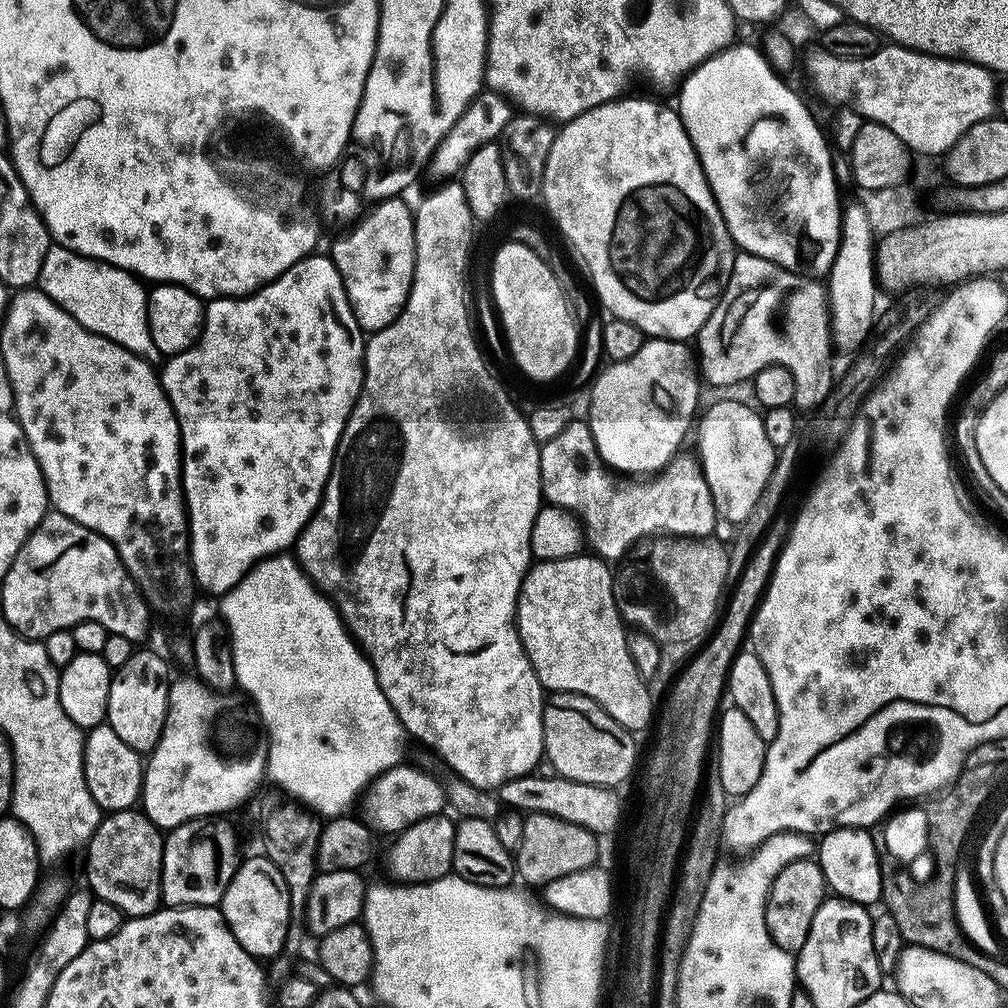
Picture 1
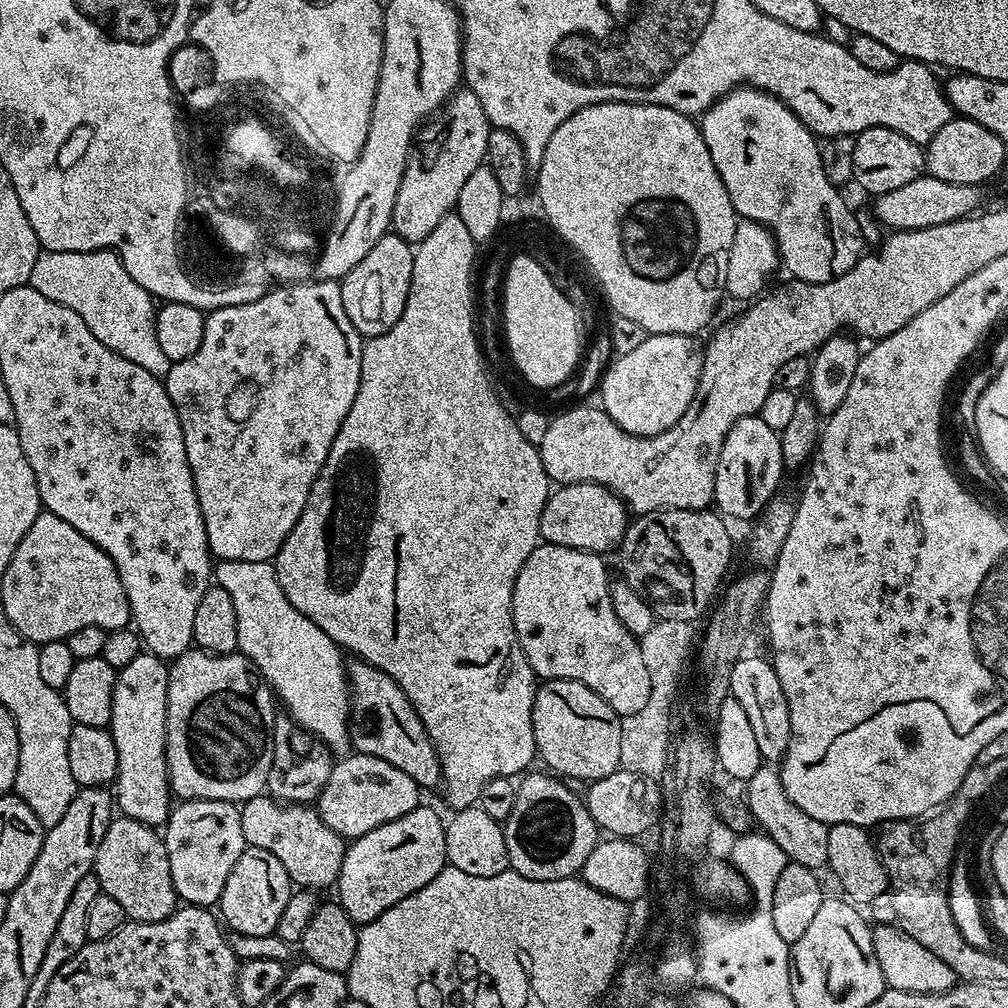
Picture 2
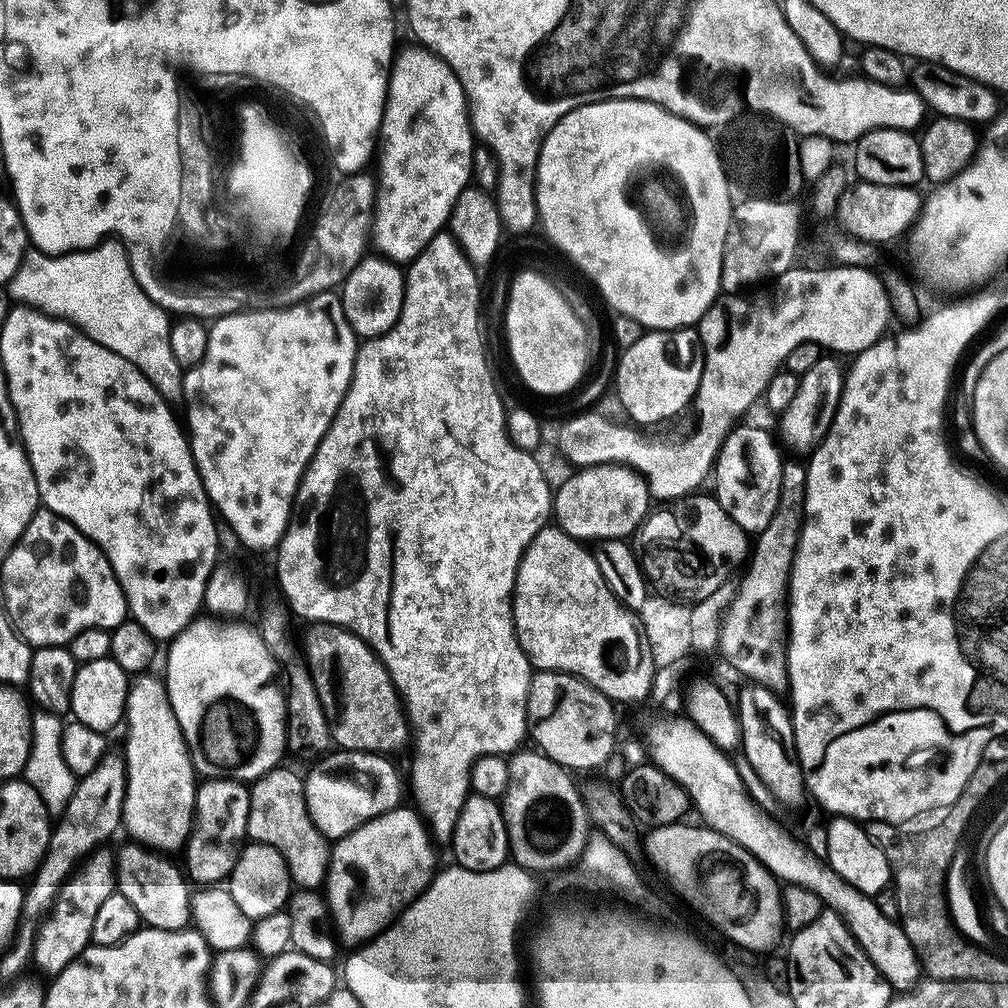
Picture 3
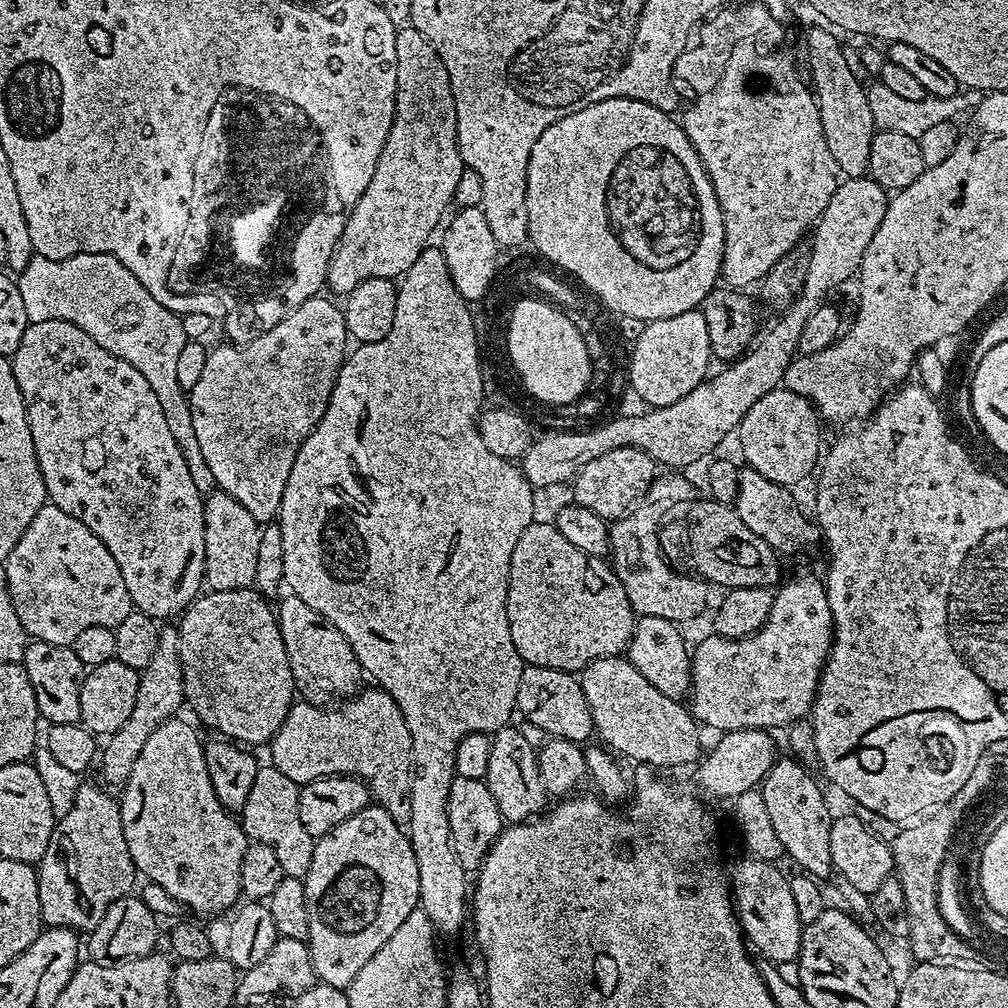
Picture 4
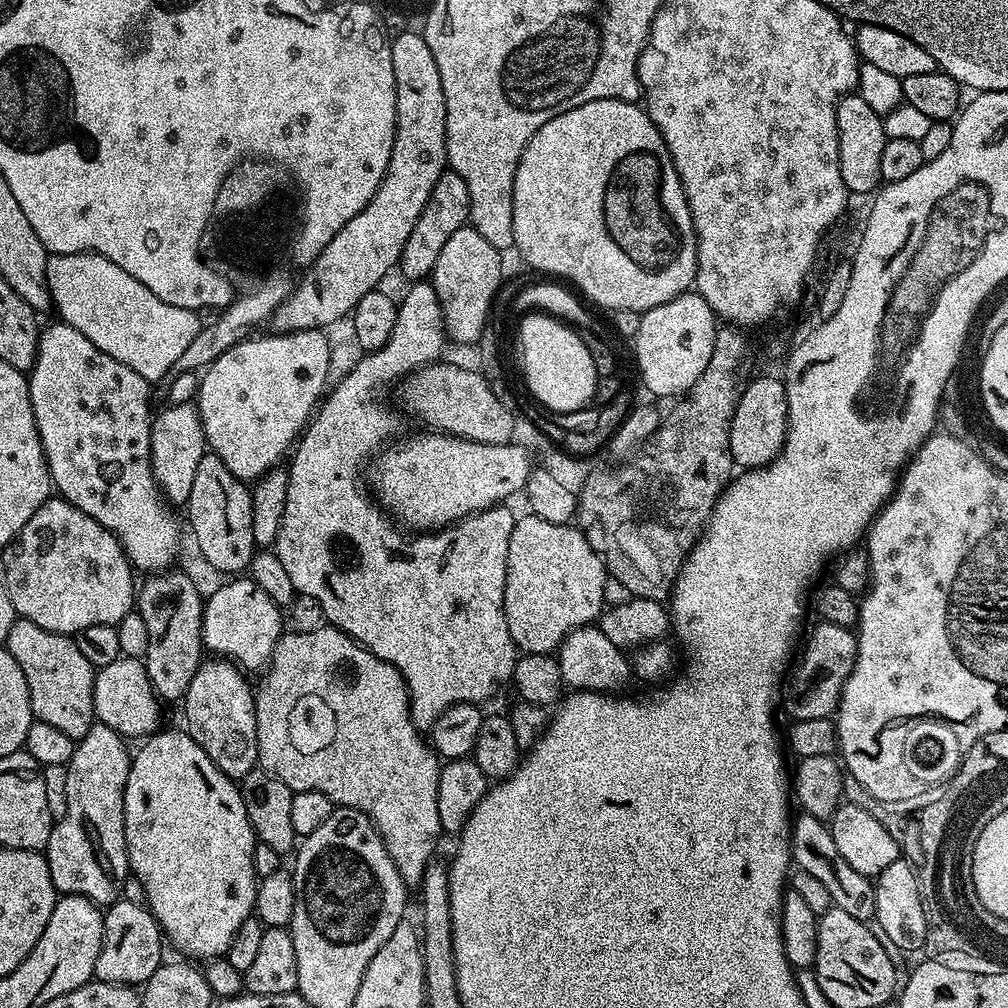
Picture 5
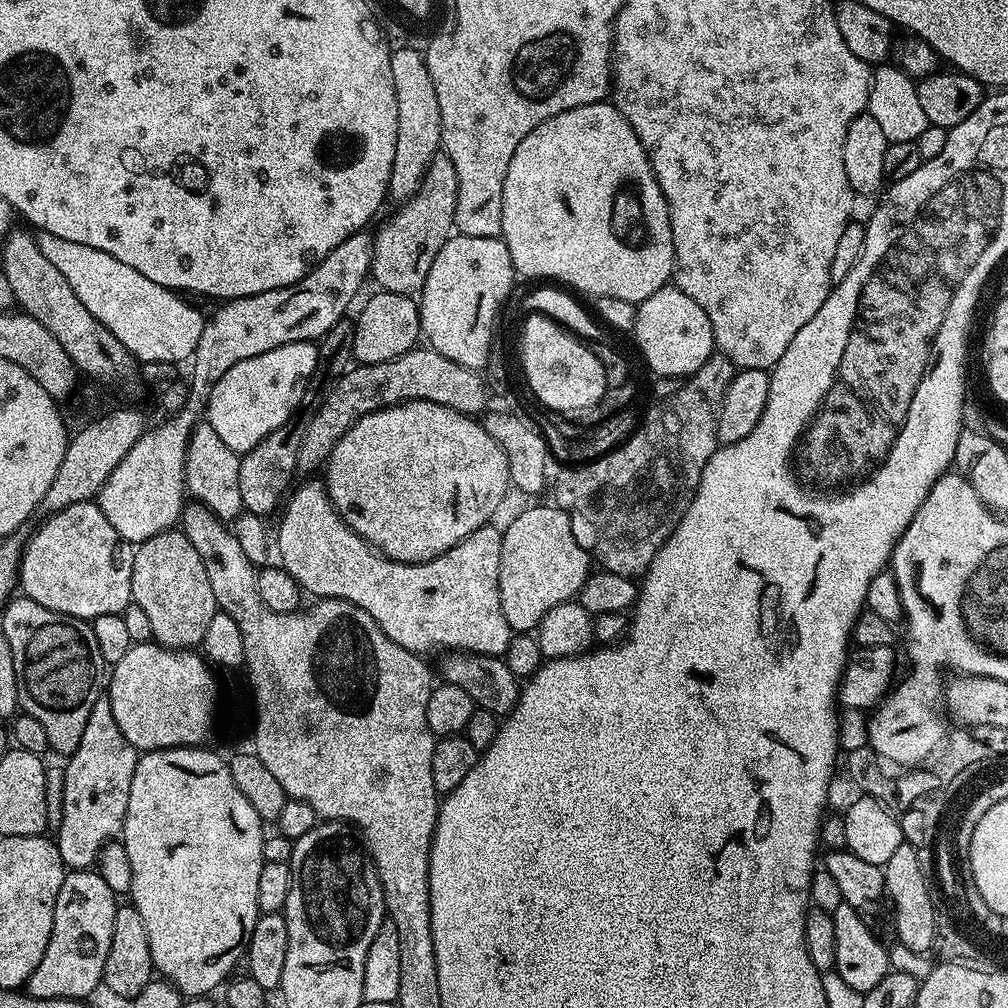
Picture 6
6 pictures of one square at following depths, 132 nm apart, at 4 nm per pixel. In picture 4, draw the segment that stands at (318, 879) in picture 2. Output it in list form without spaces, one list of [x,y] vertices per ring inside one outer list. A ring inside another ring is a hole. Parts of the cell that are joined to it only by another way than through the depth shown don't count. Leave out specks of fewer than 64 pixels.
[[[271,766],[257,767],[254,786],[250,786],[250,794],[246,797],[238,819],[251,843],[270,846],[270,850],[274,850],[284,875],[303,880],[310,870],[310,858],[314,858],[316,840],[306,834],[306,826],[302,826],[302,818],[298,815],[299,793],[300,785],[286,778],[282,770]]]

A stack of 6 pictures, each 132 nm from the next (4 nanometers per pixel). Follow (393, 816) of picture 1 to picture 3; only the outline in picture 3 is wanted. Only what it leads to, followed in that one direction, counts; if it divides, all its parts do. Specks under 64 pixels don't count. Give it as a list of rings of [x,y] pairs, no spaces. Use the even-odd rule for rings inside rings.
[[[332,750],[321,755],[317,760],[320,761],[304,776],[304,797],[306,798],[306,810],[314,826],[318,826],[318,830],[329,842],[338,841],[346,834],[358,830],[358,826],[401,807],[400,776],[396,773],[395,766],[388,761],[390,759],[387,755],[379,752]]]

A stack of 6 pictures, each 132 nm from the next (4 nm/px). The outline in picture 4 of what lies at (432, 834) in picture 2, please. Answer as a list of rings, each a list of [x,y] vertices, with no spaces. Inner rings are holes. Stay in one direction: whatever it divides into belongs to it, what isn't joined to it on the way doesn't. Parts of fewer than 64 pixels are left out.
[[[369,806],[358,810],[358,814],[346,818],[346,822],[338,822],[338,826],[334,826],[334,830],[319,837],[314,846],[314,858],[310,858],[310,870],[305,874],[303,882],[306,890],[306,914],[310,918],[306,943],[310,950],[312,965],[316,971],[316,979],[321,984],[329,984],[335,988],[347,989],[348,984],[354,982],[358,970],[362,970],[362,966],[366,966],[366,962],[370,962],[370,958],[374,958],[374,954],[378,954],[378,950],[382,950],[386,938],[390,938],[390,934],[394,934],[394,930],[398,930],[398,926],[402,926],[402,922],[406,922],[406,918],[410,918],[410,914],[417,911],[420,902],[418,858],[414,858],[412,844],[408,841],[408,833],[385,808],[379,806]]]

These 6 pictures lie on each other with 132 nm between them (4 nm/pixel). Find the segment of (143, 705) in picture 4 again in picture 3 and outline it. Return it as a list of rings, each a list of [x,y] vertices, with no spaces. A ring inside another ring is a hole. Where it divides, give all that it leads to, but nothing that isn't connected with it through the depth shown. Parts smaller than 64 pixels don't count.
[[[109,750],[102,762],[98,762],[98,766],[90,770],[90,774],[77,779],[76,789],[66,810],[55,821],[48,852],[31,877],[32,885],[24,888],[25,921],[39,921],[51,909],[61,884],[76,870],[81,861],[101,846],[107,845],[104,843],[116,831],[121,831],[127,785],[128,767],[124,765],[123,755],[116,750]]]

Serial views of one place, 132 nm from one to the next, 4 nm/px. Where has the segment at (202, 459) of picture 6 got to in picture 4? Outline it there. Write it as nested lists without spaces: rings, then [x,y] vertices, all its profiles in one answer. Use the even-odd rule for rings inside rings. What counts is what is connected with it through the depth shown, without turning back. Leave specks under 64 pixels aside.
[[[213,490],[204,497],[204,521],[206,522],[204,584],[214,592],[253,587],[256,582],[254,569],[258,566],[258,538],[262,531],[261,525],[240,502],[219,490]]]

